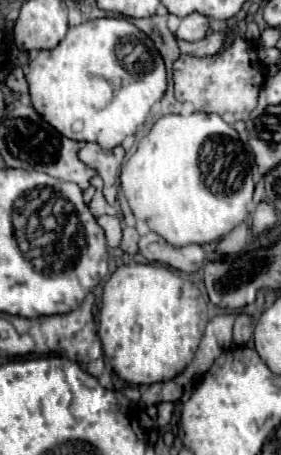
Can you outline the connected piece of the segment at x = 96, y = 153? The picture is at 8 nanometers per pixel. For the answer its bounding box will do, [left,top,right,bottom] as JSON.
[79,143,121,205]

